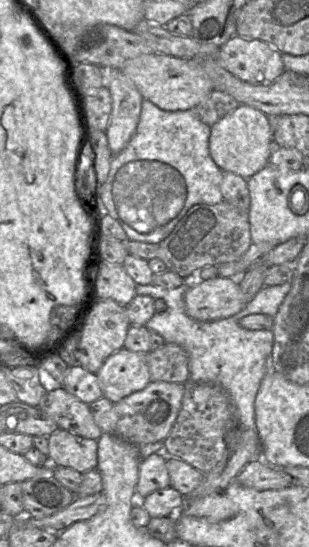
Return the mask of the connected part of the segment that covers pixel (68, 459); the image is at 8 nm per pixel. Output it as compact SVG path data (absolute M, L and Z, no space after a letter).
M58 428L49 435L49 460L54 467L67 467L81 473L97 468L98 441Z

